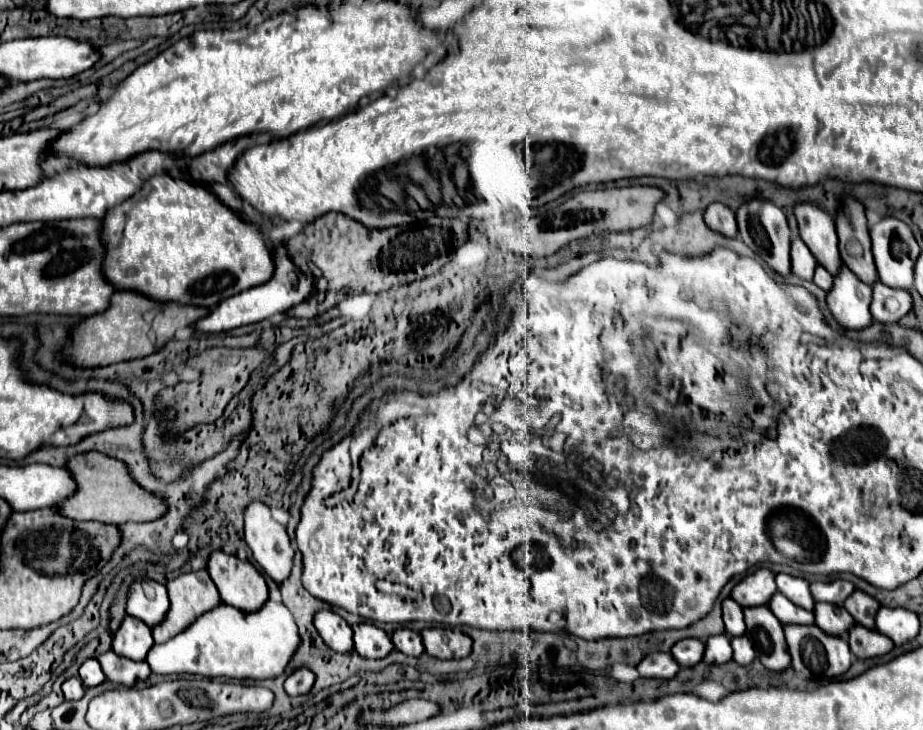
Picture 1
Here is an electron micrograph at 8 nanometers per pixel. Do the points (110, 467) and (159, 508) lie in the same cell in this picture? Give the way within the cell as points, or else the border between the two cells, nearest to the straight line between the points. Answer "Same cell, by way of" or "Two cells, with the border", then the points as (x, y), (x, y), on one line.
Same cell, by way of (128, 498)

